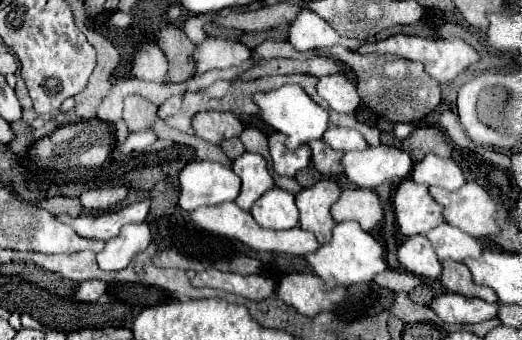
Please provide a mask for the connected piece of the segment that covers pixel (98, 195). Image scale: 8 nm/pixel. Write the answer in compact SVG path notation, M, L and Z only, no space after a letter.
M100 187L100 189L86 189L80 195L80 203L84 209L112 209L114 205L122 203L128 195L126 187Z

